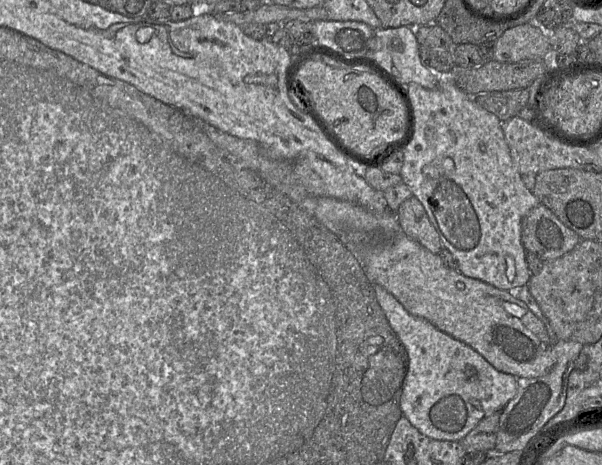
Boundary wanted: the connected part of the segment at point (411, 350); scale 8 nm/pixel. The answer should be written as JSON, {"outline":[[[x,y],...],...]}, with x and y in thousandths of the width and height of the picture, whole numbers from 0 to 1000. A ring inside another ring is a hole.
{"outline":[[[620,613],[626,647],[676,766],[676,804],[664,860],[669,895],[703,935],[723,946],[764,948],[802,899],[832,884],[859,845],[859,813],[824,796],[772,738],[729,710],[708,686],[679,673],[631,613]]]}

